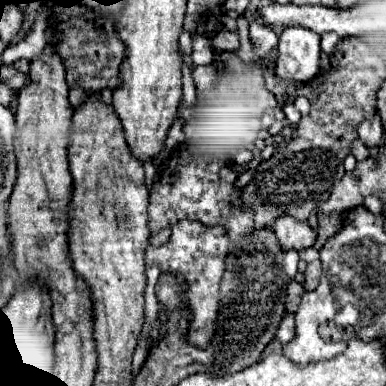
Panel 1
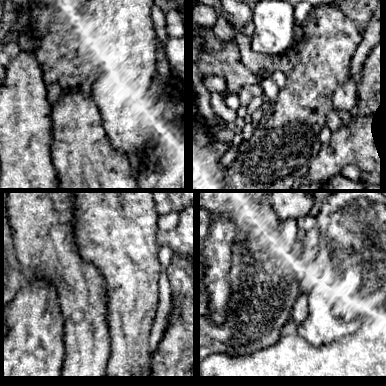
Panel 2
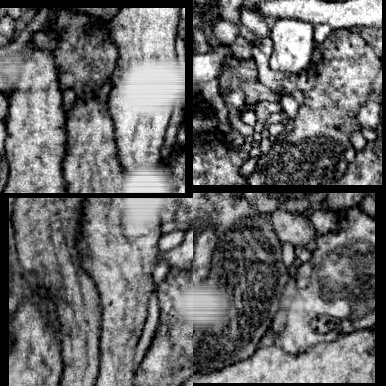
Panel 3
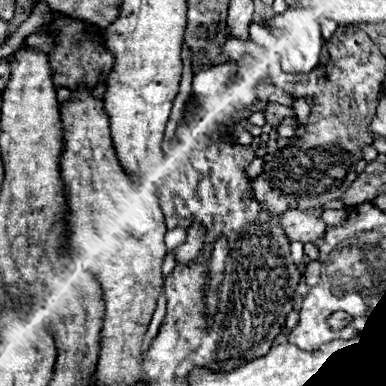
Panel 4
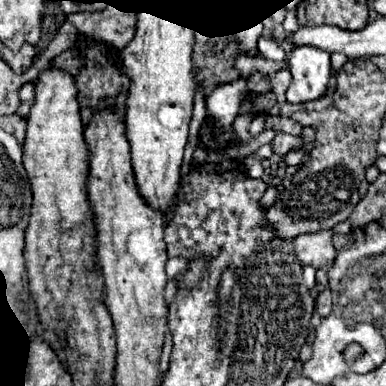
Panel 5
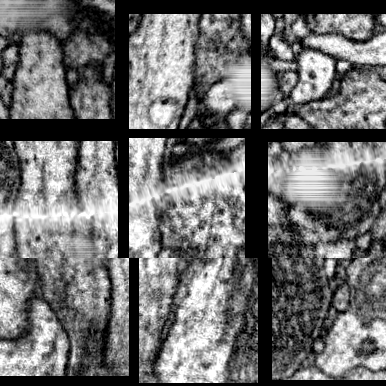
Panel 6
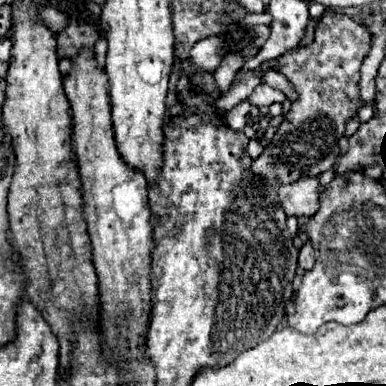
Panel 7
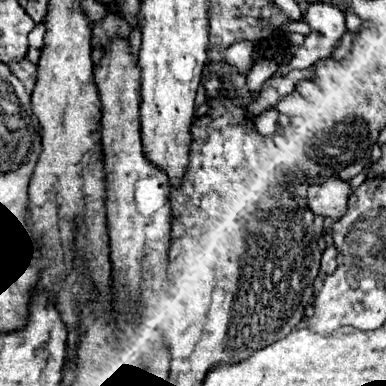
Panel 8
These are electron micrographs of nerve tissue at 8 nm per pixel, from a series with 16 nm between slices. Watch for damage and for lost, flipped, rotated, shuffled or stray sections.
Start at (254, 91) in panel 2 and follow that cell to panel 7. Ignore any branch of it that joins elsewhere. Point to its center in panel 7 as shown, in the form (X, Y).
(263, 96)

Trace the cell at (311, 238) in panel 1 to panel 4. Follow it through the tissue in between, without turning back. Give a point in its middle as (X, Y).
(301, 226)

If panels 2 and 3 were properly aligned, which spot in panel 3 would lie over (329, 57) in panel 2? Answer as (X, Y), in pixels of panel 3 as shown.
(350, 80)

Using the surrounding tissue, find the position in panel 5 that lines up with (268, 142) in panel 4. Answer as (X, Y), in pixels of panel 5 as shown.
(277, 172)

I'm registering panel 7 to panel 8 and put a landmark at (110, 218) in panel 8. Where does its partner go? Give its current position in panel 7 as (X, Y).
(91, 226)

